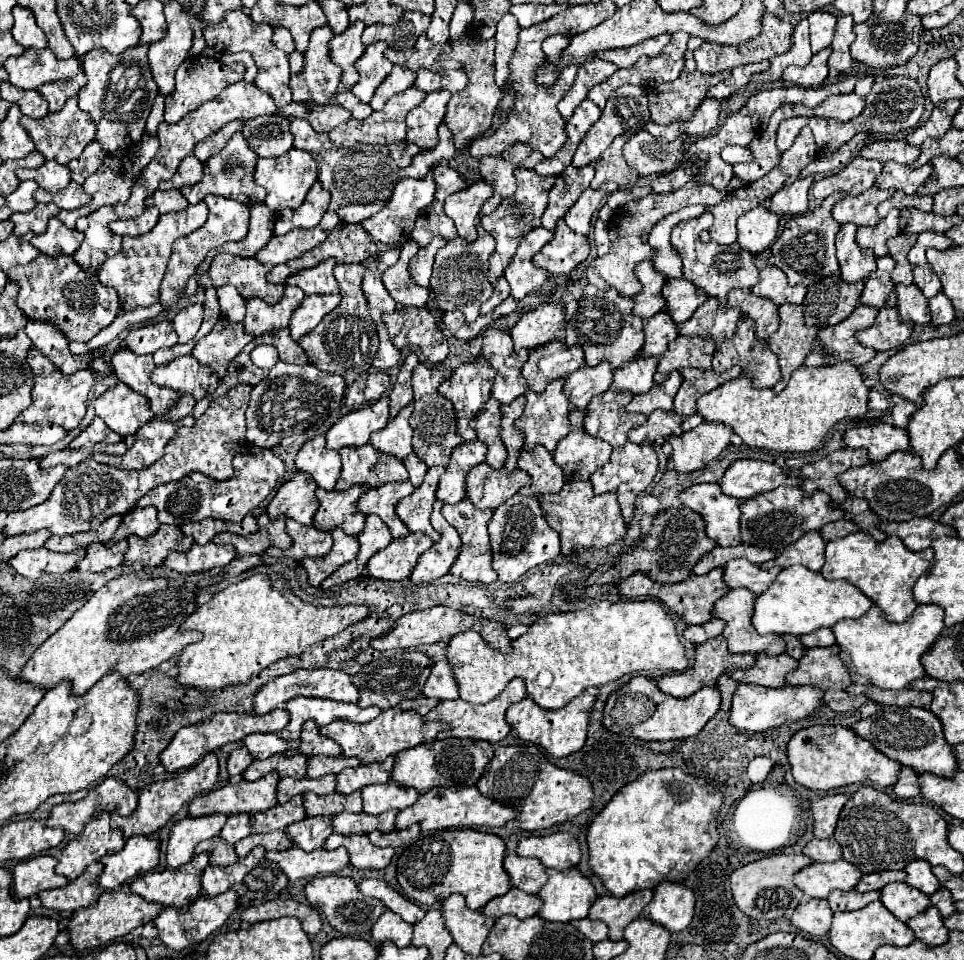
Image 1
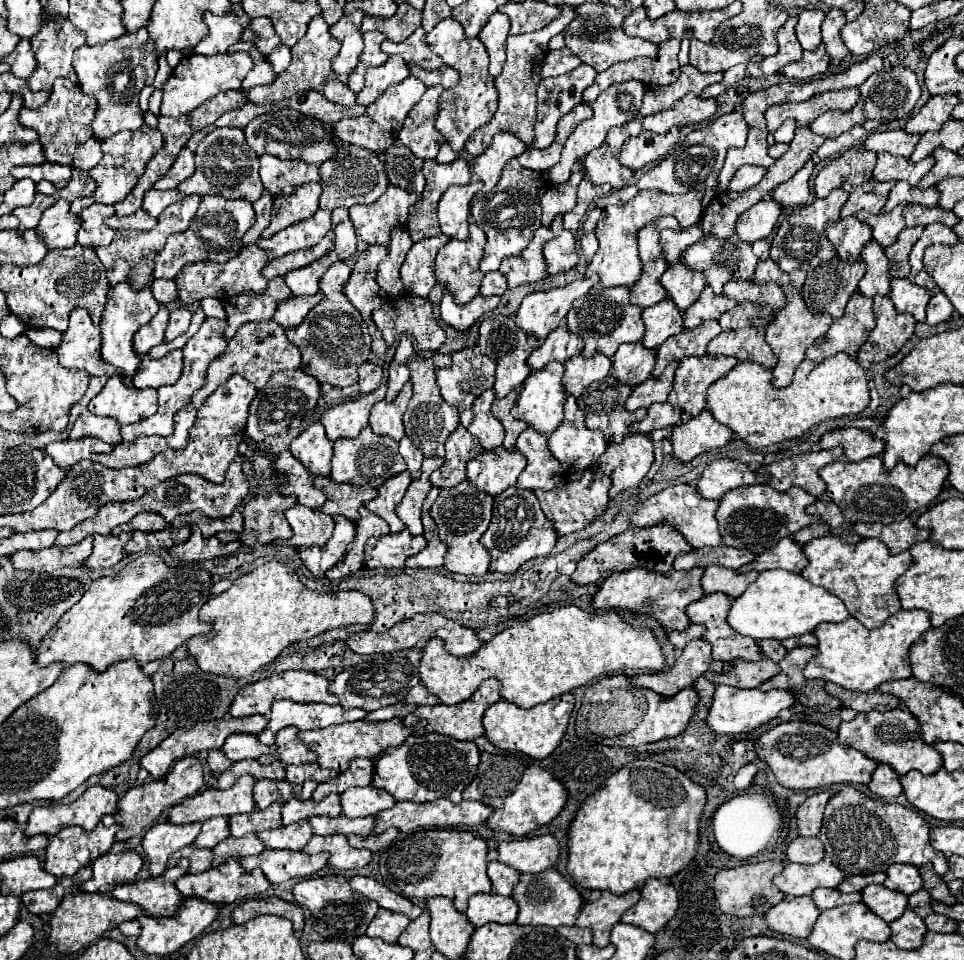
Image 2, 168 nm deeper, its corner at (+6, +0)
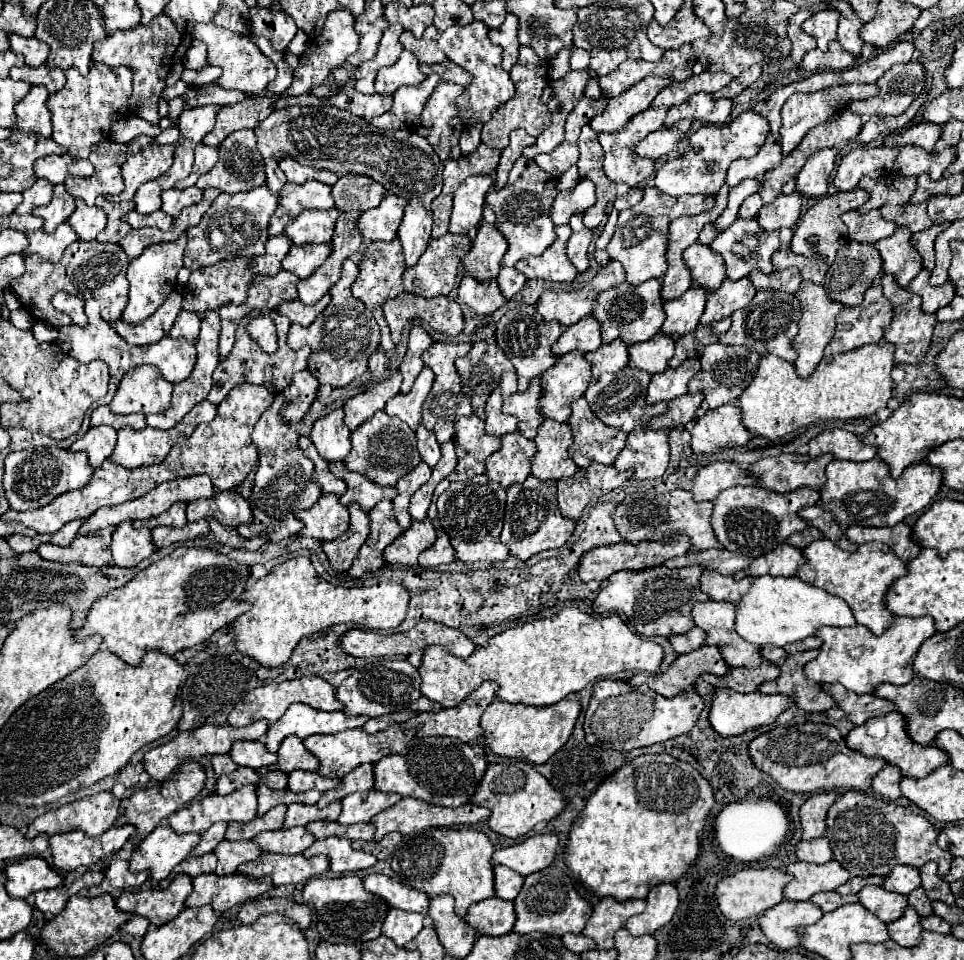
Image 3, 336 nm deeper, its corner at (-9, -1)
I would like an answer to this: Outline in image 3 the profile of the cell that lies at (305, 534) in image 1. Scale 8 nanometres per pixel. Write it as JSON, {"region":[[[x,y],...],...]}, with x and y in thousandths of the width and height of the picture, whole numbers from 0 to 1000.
{"region":[[[333,516],[333,520],[310,539],[314,543],[312,559],[325,559],[331,564],[345,564],[362,551],[360,528],[352,526],[350,518]]]}

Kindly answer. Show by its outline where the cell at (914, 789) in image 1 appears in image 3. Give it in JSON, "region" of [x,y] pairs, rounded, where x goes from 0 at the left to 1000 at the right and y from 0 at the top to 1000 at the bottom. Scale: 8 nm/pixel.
{"region":[[[918,797],[906,811],[906,824],[918,832],[924,832],[924,834],[930,834],[935,830],[935,822],[933,822],[933,816],[935,816],[935,805],[928,797]]]}

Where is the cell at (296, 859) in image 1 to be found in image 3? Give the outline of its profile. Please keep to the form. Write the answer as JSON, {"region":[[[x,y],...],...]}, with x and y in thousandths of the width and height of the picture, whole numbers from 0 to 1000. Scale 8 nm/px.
{"region":[[[271,889],[267,895],[248,901],[246,905],[258,914],[281,914],[283,922],[312,920],[323,914],[337,911],[341,907],[341,895],[335,891],[314,893],[314,891],[285,891]]]}

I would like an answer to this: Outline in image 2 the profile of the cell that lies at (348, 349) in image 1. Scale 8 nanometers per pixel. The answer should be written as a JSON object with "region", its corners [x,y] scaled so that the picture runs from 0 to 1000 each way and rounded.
{"region":[[[346,273],[332,290],[332,304],[336,306],[336,313],[332,313],[332,317],[324,321],[324,325],[320,325],[320,329],[311,340],[297,344],[299,354],[305,356],[313,367],[313,379],[311,379],[313,388],[320,388],[332,398],[353,404],[371,398],[369,385],[378,375],[382,375],[384,356],[386,356],[382,348],[382,340],[376,333],[373,325],[355,306],[355,300],[361,294],[361,290],[363,290],[363,279],[357,273]]]}

